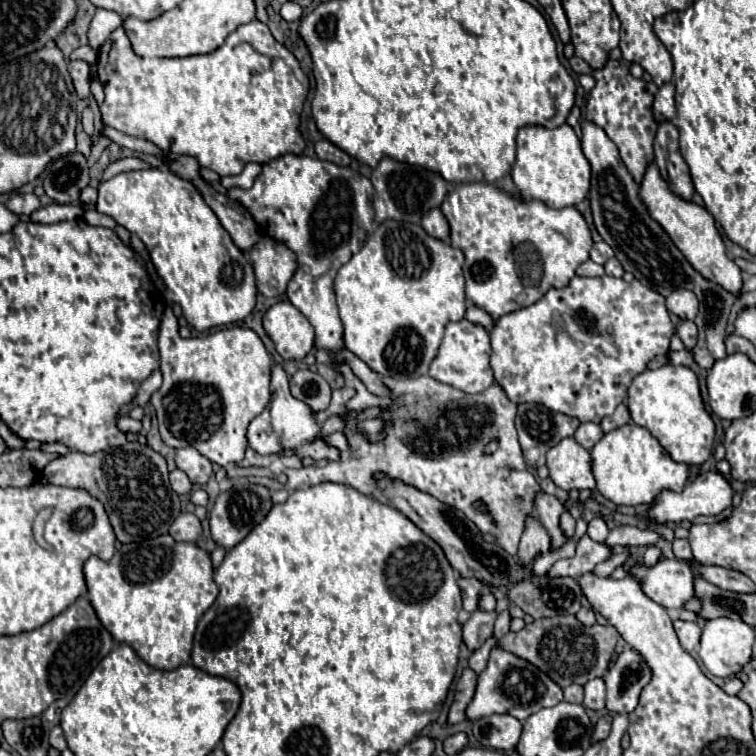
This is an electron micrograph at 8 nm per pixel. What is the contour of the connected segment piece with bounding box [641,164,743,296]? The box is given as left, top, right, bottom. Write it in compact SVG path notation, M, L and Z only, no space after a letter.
M651 164L647 168L647 174L645 174L643 184L641 184L641 198L643 198L643 202L647 202L647 208L651 210L651 216L655 218L655 222L659 222L663 226L663 230L671 236L671 240L681 250L681 254L689 260L689 264L703 278L707 278L713 284L723 286L727 292L731 292L735 296L741 292L741 288L743 288L741 270L733 260L727 258L725 244L715 228L713 216L705 208L697 206L695 202L685 202L679 196L675 196L669 190L667 182L659 176L659 170L655 168L655 164Z

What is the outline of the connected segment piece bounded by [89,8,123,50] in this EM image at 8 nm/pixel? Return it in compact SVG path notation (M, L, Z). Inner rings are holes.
M99 8L95 12L95 18L89 26L89 44L91 48L99 50L101 44L107 40L107 36L121 26L121 16L117 12L111 12L111 10L105 10L105 8Z

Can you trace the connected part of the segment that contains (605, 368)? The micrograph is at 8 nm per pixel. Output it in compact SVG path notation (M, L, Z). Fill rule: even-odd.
M607 274L601 278L575 276L563 288L549 288L535 304L495 320L491 330L491 368L495 380L503 386L511 402L535 402L581 422L599 424L601 418L611 416L613 410L627 400L631 380L647 368L647 362L669 352L673 334L675 328L665 298L643 286L639 280L627 284L623 278Z

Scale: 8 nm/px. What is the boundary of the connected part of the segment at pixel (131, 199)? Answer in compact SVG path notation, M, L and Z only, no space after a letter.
M147 168L147 170L131 170L113 176L99 186L97 210L111 216L117 224L125 226L131 234L137 234L149 250L149 256L155 264L159 278L167 286L167 300L177 302L183 308L183 316L189 326L203 332L215 326L227 326L243 320L255 308L255 274L251 270L251 262L245 252L241 252L229 232L221 226L215 212L205 204L199 190L189 182L179 178L171 170Z

